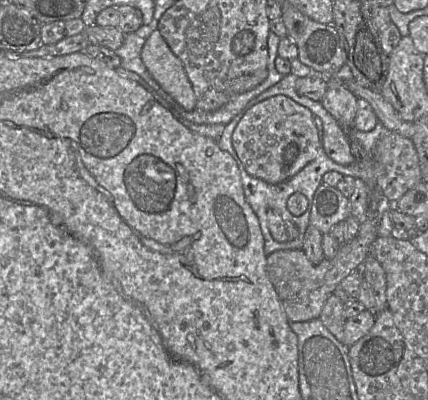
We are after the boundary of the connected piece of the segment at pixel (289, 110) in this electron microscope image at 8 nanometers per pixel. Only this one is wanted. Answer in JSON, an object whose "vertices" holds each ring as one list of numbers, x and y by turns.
{"vertices":[[276,95,244,112,233,132,232,144,249,175,280,184,316,158,319,138,313,113,285,95]]}

